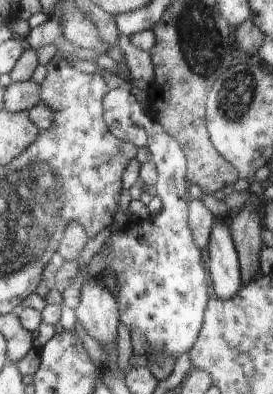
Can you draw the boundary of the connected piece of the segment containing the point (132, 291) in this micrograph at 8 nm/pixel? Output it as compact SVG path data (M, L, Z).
M128 89L109 90L103 100L104 122L111 135L136 147L147 147L152 154L152 162L157 170L156 196L162 202L159 215L146 221L132 221L120 236L110 236L102 249L108 257L110 269L116 273L119 309L119 322L130 331L138 329L146 340L148 348L154 354L165 354L175 359L189 354L198 340L204 311L209 301L208 273L202 264L203 254L194 244L188 224L189 189L186 180L186 157L180 145L164 129L144 111Z

